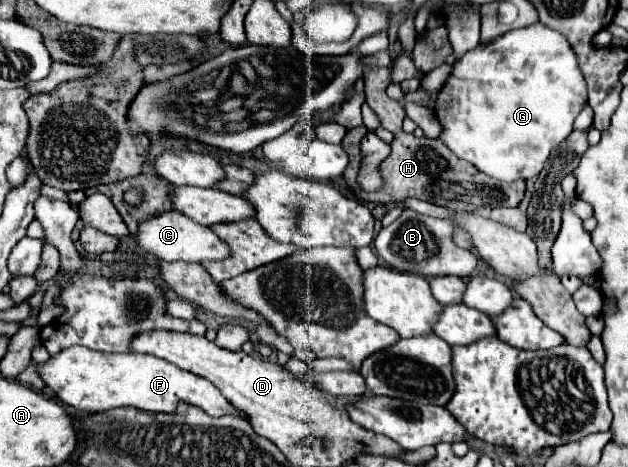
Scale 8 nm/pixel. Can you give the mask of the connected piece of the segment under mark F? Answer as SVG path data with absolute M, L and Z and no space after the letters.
M73 346L37 364L37 374L61 402L83 414L105 412L119 406L133 406L147 412L175 412L179 402L199 406L209 416L239 414L209 380L149 354L107 354L85 346Z

